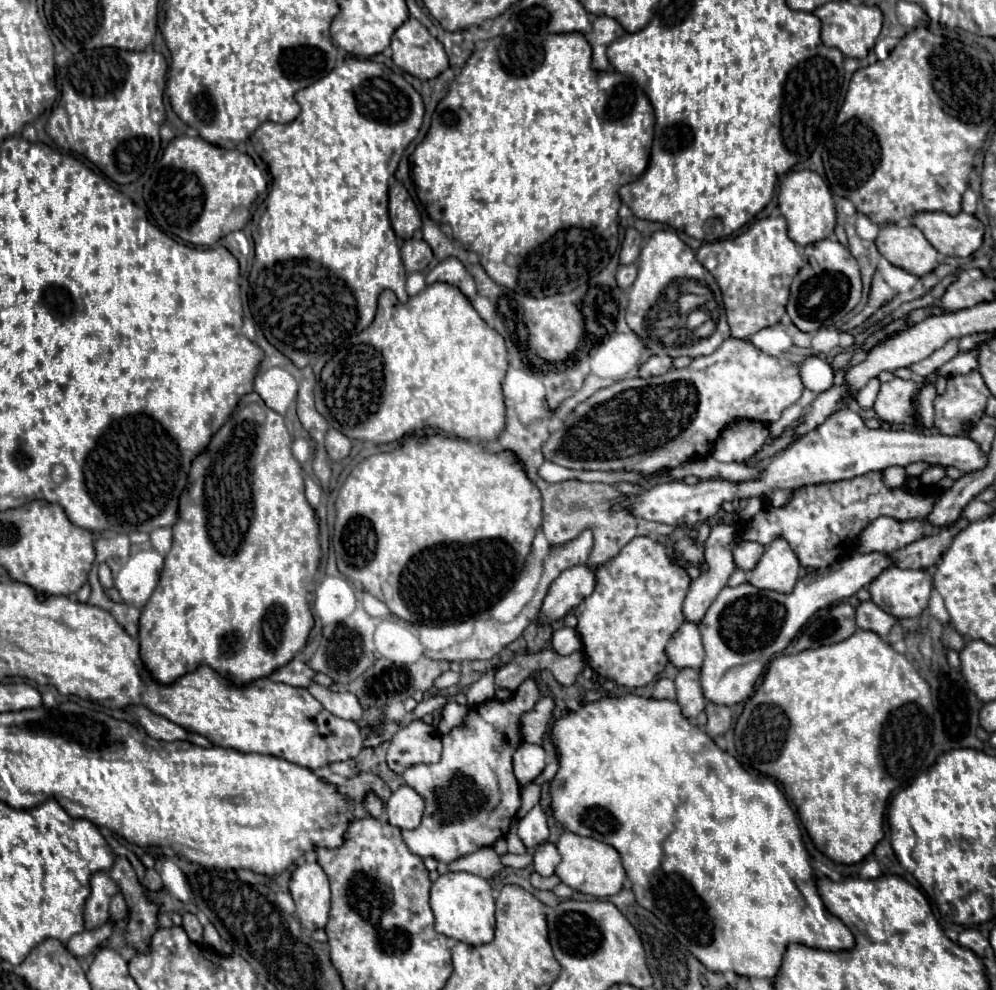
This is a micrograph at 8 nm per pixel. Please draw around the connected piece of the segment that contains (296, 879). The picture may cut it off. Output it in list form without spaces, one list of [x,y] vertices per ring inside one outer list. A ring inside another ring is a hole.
[[[304,862],[292,872],[290,894],[304,928],[314,932],[326,926],[330,912],[330,882],[318,862]]]

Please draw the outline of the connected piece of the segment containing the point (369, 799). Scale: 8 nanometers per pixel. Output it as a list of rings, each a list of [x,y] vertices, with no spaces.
[[[368,794],[366,796],[366,808],[368,812],[374,816],[374,818],[380,818],[384,814],[384,804],[374,796],[374,794]]]

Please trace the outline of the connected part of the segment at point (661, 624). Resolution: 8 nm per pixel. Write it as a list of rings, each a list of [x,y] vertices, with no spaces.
[[[634,538],[630,546],[626,546],[614,560],[604,566],[606,570],[602,570],[602,578],[598,578],[594,594],[574,608],[574,614],[578,618],[576,630],[582,636],[586,660],[598,676],[610,678],[620,686],[646,686],[656,680],[668,664],[664,646],[684,622],[682,602],[690,586],[690,578],[684,568],[670,562],[668,550],[650,538]]]

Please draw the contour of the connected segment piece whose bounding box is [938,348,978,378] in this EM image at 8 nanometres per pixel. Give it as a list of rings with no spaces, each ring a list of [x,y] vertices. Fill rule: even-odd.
[[[978,348],[976,350],[970,350],[970,352],[962,352],[958,356],[954,356],[950,362],[946,362],[938,372],[942,376],[958,376],[958,374],[968,374],[970,370],[976,370],[978,368]]]

